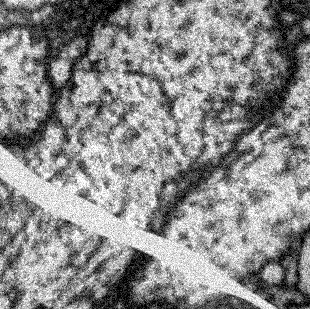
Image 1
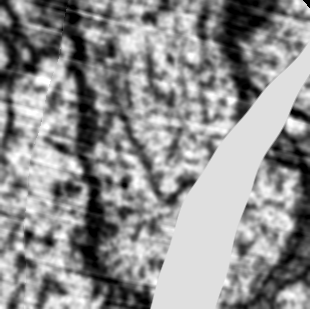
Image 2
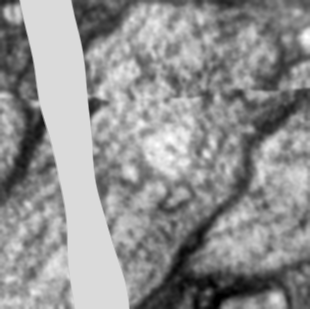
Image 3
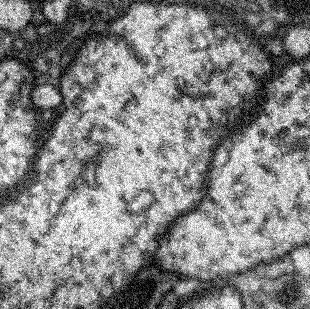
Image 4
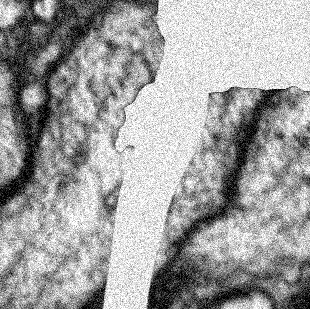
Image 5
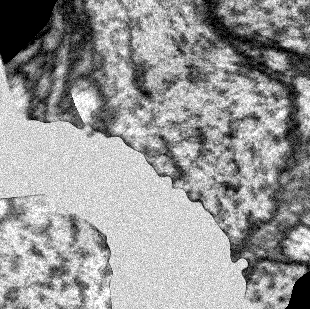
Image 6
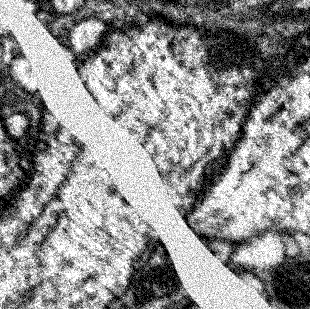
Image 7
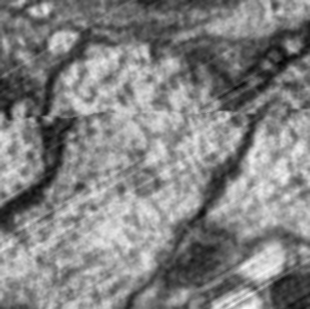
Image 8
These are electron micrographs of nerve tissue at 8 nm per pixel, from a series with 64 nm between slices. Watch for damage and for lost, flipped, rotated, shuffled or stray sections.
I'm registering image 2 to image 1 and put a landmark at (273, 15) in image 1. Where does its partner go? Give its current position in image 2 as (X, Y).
(140, 297)

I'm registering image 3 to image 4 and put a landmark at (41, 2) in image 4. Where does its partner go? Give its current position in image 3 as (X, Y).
(0, 7)

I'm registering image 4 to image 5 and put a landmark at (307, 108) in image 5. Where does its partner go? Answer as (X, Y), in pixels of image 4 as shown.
(295, 105)

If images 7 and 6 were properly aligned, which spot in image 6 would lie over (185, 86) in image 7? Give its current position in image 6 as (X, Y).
(209, 170)

